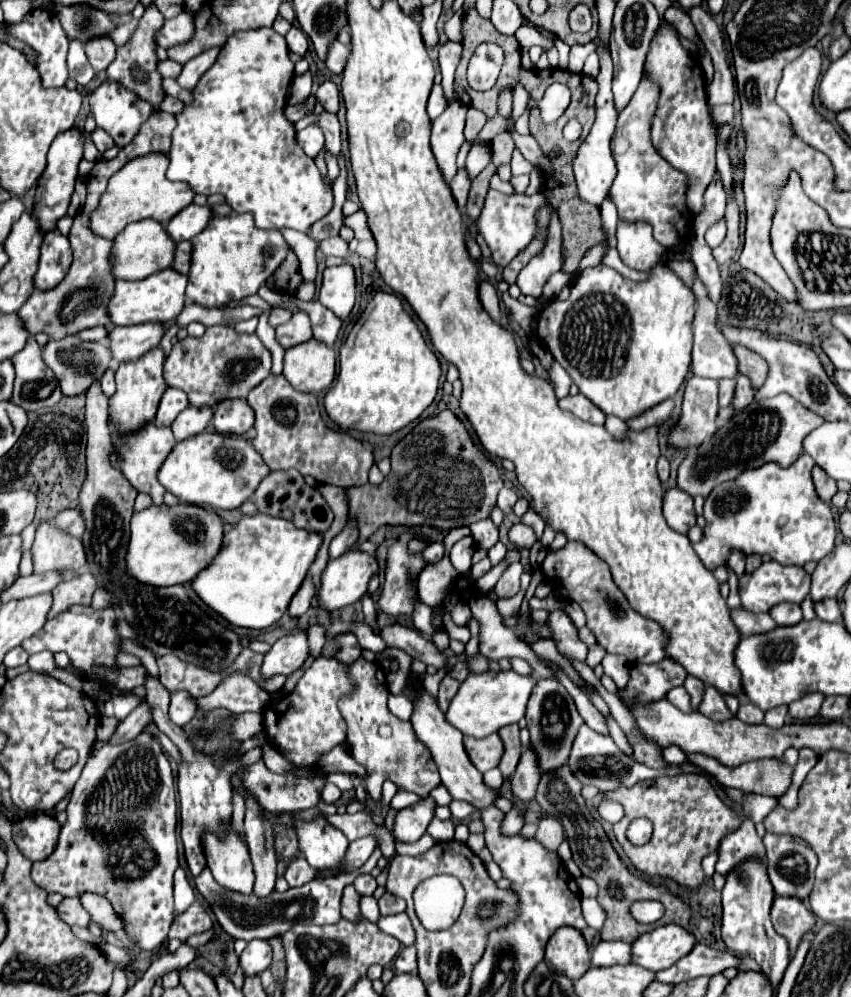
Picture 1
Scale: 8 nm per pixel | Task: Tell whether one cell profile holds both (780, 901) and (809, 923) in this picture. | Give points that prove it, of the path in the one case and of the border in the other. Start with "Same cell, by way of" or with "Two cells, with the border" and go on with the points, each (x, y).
Same cell, by way of (803, 913)

